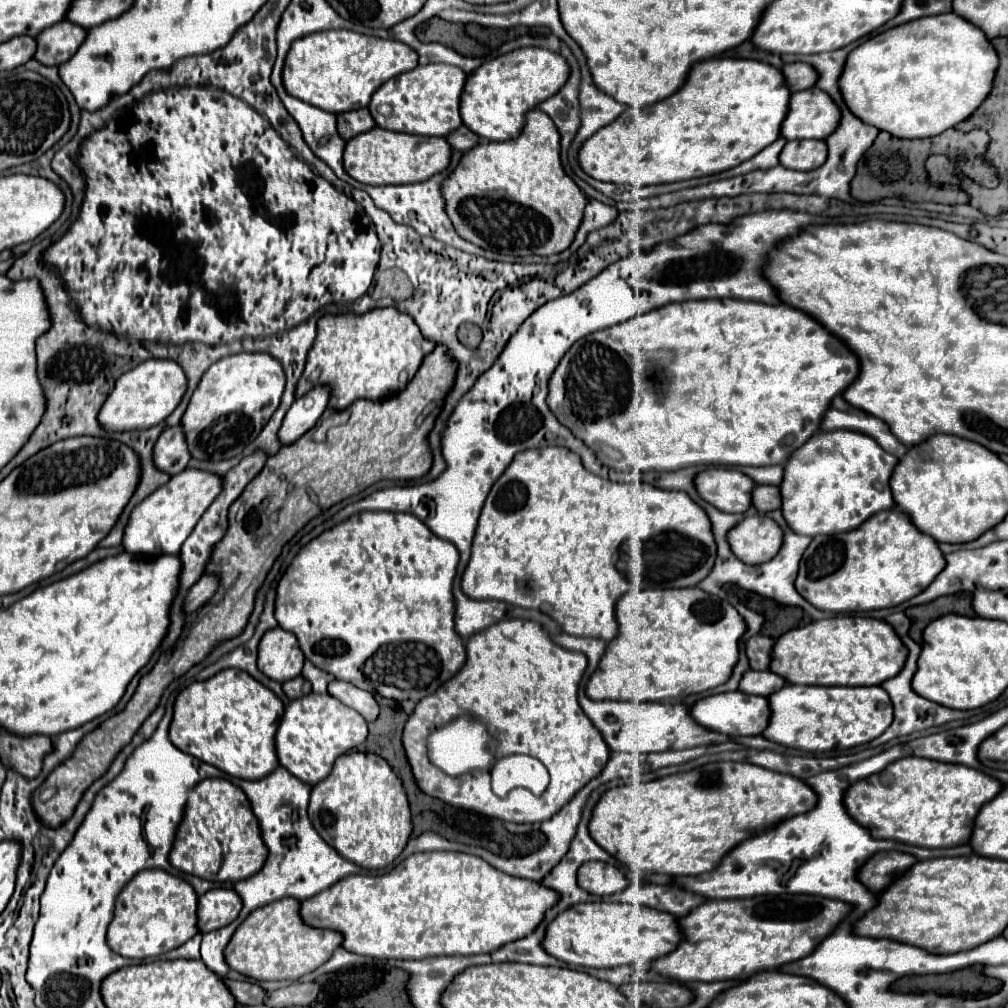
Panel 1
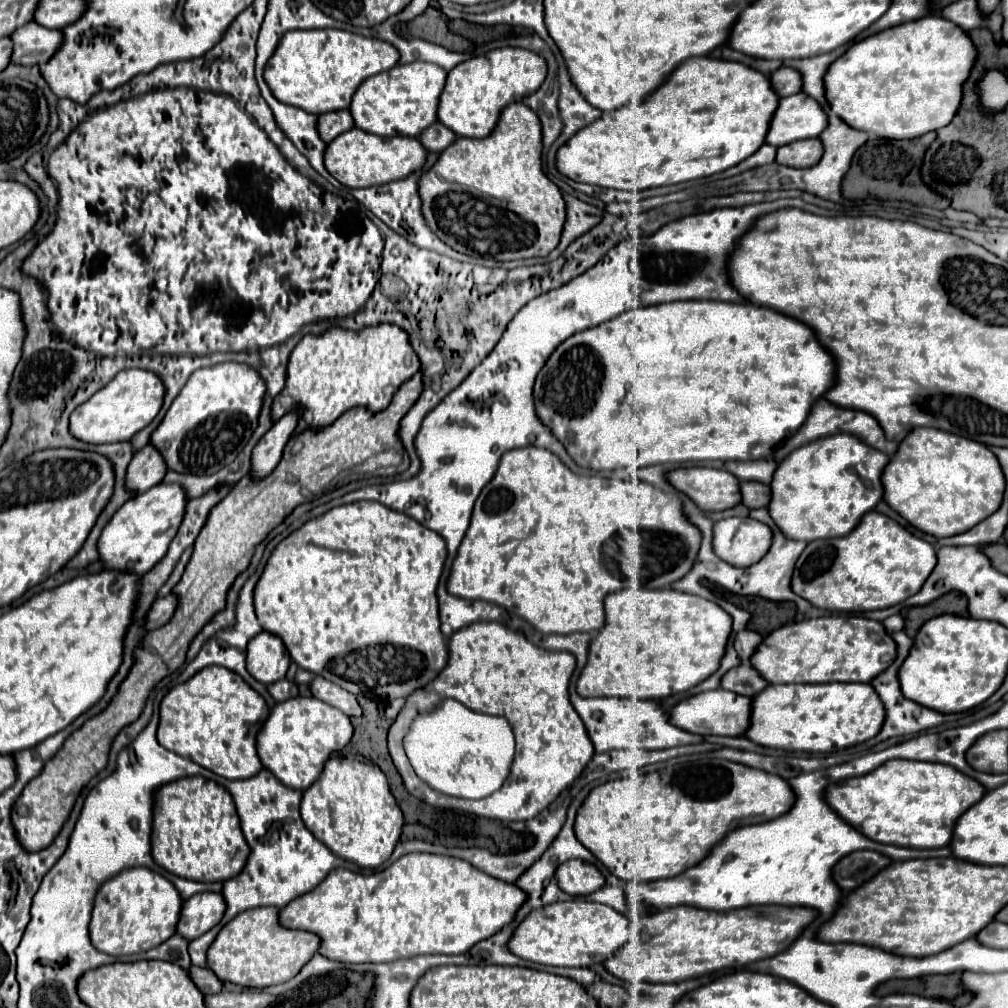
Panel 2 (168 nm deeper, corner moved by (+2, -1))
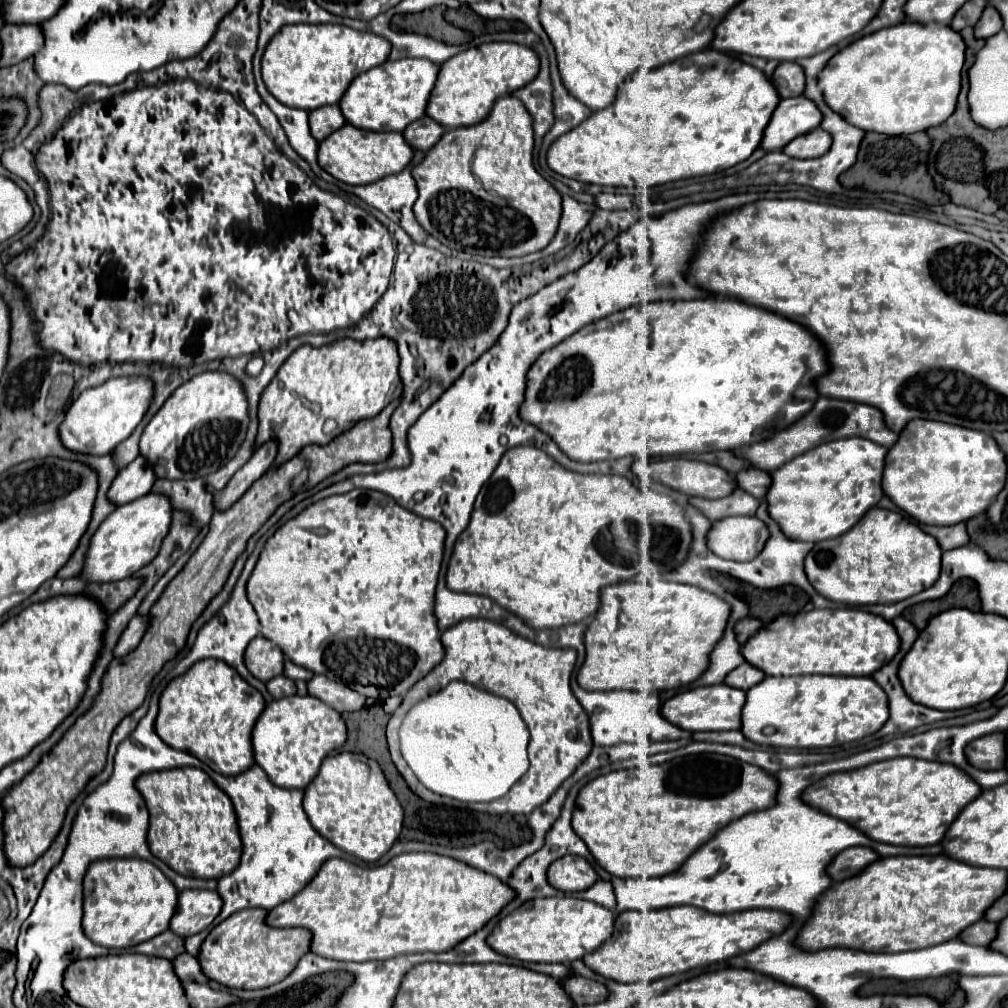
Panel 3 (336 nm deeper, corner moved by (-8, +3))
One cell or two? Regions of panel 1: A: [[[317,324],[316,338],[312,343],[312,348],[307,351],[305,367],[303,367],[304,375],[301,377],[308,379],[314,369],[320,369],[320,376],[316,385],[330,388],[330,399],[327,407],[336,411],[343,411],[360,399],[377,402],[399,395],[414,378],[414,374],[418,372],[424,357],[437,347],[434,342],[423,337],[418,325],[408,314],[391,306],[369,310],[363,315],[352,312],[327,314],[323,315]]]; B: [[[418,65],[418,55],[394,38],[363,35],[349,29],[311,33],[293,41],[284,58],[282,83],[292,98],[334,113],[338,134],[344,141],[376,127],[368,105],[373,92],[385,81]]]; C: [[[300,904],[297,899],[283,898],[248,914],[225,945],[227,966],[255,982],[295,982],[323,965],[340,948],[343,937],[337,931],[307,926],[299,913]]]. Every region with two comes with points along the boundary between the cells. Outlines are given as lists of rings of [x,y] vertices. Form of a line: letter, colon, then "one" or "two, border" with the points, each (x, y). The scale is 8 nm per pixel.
A: one
B: two, border (366, 108), (346, 108), (336, 115)
C: one

